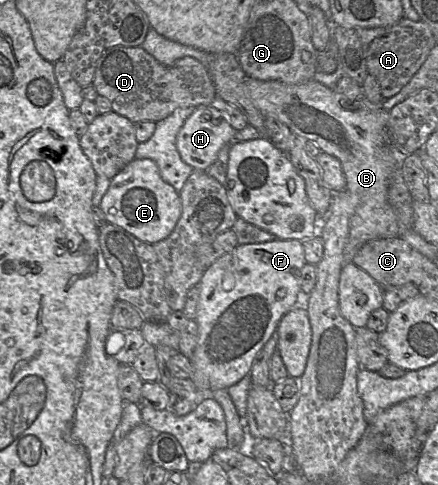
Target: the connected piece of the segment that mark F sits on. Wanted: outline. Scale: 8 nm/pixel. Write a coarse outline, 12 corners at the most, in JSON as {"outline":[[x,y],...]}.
{"outline":[[302,241],[240,244],[206,270],[192,412],[250,374],[304,299]]}

